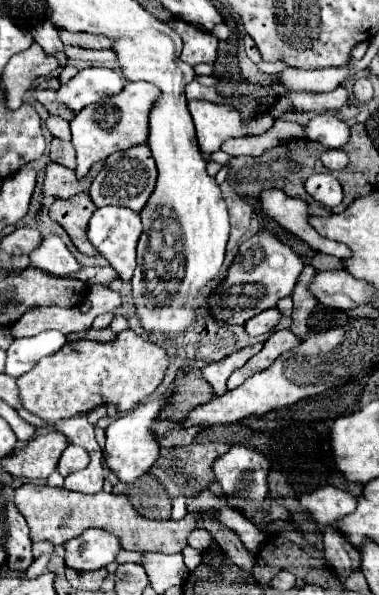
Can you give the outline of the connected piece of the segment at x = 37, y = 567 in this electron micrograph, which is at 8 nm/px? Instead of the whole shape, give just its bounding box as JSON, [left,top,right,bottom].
[26,554,50,578]

